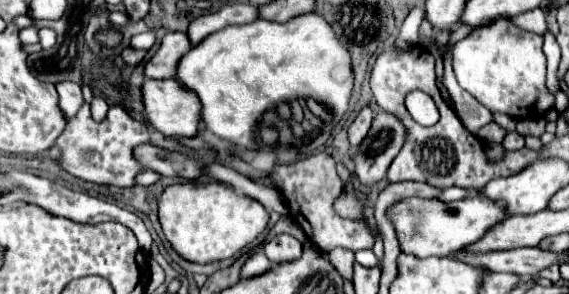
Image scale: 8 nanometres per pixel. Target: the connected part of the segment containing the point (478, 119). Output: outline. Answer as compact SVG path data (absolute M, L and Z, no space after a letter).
M448 50L446 54L446 60L444 60L444 86L448 88L452 100L454 100L454 110L458 114L458 118L462 120L462 124L472 132L476 134L482 126L494 122L494 116L484 108L480 106L474 98L468 96L468 92L464 92L456 78L454 78L454 72L452 72L452 50Z

